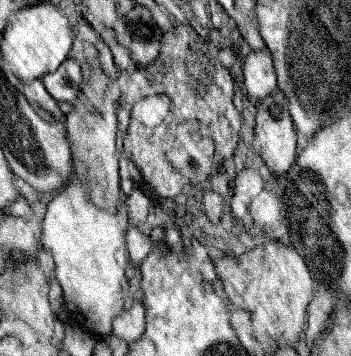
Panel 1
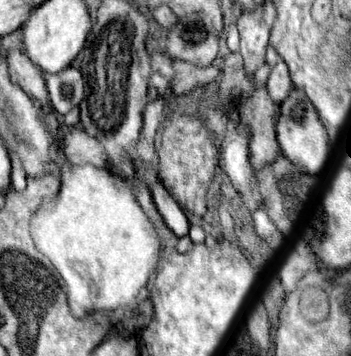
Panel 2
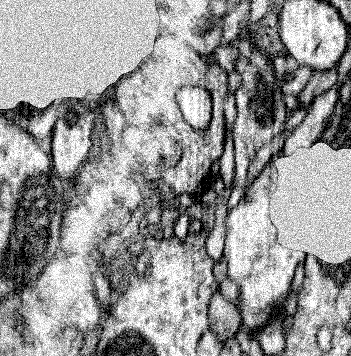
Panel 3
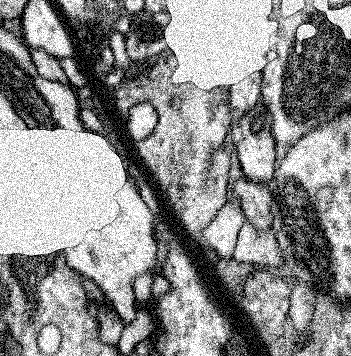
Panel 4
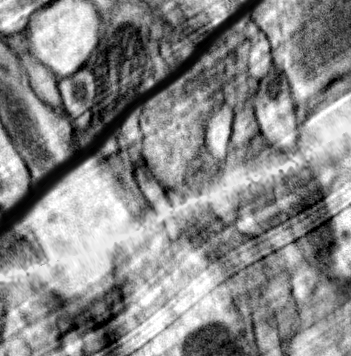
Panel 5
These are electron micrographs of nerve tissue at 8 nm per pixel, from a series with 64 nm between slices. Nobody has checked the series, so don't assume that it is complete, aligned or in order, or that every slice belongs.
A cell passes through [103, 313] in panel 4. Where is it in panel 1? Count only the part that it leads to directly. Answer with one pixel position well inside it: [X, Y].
[77, 343]

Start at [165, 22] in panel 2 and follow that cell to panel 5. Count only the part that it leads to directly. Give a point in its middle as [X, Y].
[171, 15]

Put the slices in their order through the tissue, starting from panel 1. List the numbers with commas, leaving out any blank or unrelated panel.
1, 3, 4, 5, 2

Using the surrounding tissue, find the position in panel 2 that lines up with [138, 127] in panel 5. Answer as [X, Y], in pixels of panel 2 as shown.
[153, 148]

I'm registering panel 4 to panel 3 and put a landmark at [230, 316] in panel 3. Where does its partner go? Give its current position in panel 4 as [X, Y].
[151, 301]

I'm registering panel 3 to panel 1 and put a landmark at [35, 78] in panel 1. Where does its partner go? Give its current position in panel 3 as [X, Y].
[318, 71]

